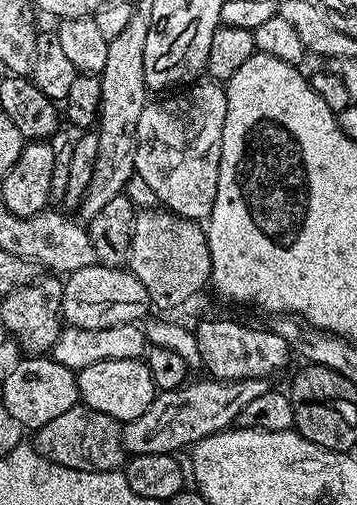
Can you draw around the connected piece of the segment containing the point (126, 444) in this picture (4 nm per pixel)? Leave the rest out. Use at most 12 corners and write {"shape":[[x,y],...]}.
{"shape":[[268,378],[162,390],[124,423],[126,455],[171,454],[230,429]]}

